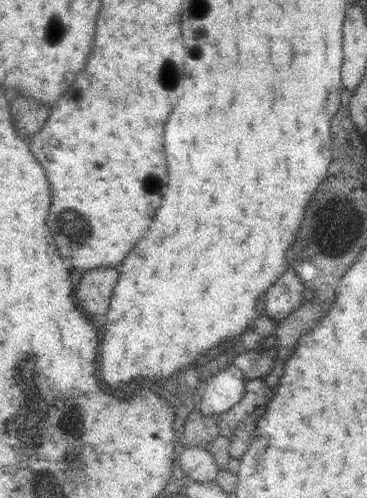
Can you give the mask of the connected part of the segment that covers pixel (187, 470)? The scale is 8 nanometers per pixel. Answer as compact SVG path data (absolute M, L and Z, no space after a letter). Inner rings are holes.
M181 448L177 450L175 462L183 470L185 476L189 476L193 482L215 482L215 474L219 472L215 460L211 458L205 448Z

